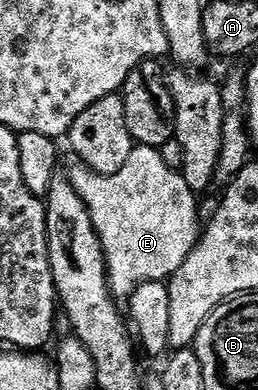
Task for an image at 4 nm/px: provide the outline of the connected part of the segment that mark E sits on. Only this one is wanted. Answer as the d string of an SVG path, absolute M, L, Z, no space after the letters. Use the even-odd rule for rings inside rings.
M141 145L133 148L128 162L114 174L101 175L83 171L84 173L76 173L70 177L70 184L84 201L92 225L96 228L96 236L100 239L100 248L104 250L111 292L117 298L121 297L120 299L135 293L136 288L144 281L167 282L192 254L192 248L202 236L202 221L200 225L200 217L196 214L197 194L189 178L183 172L175 173L164 162L162 154L164 153L159 148Z

